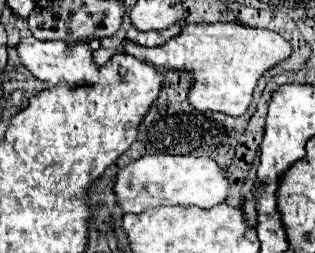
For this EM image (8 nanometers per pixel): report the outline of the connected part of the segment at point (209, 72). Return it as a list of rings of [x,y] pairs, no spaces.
[[[189,24],[177,38],[171,38],[165,46],[143,48],[133,42],[125,42],[125,52],[153,66],[183,68],[195,82],[189,92],[189,104],[197,110],[223,112],[229,116],[243,116],[253,100],[257,80],[293,52],[289,40],[271,30],[249,28],[243,24]]]

